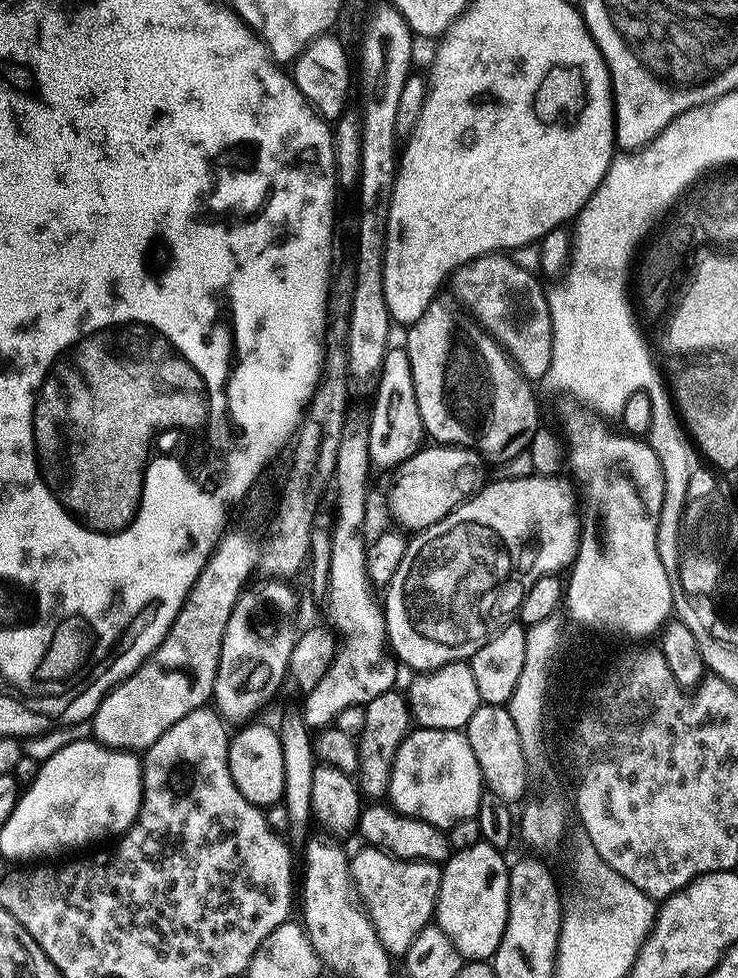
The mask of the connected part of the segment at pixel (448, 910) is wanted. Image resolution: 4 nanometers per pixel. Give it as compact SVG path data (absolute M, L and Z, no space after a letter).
M483 842L453 851L444 861L436 895L435 927L441 928L468 962L488 962L496 955L508 925L508 870L505 853Z

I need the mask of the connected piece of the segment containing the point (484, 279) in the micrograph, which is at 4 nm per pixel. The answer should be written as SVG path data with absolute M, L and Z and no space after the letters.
M485 254L462 265L450 285L455 296L486 326L493 340L508 354L525 380L543 381L551 362L552 326L546 288L508 254Z

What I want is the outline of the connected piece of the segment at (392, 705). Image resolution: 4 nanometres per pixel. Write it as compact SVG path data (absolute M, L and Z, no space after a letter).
M391 690L379 694L379 696L364 705L366 722L356 740L358 766L354 773L354 779L361 797L368 802L380 802L385 799L396 751L410 731L408 701L405 693L398 691Z

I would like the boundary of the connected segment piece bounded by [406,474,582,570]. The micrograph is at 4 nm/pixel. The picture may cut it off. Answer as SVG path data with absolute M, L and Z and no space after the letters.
M553 474L531 475L516 476L513 480L496 480L488 485L485 483L446 518L413 535L416 537L407 541L407 551L422 550L427 544L436 542L436 532L440 535L446 534L454 530L454 526L462 526L460 520L465 524L484 520L483 524L500 528L504 540L507 544L512 544L512 548L548 548L548 560L556 556L556 564L559 564L562 570L567 569L576 559L582 535L576 496L566 481L559 480L558 477L552 476Z

